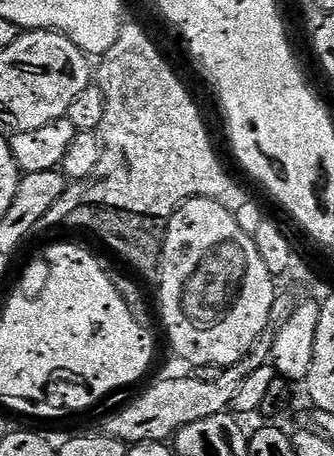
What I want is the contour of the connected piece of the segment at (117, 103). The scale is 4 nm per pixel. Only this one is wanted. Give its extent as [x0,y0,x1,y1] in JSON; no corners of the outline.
[40,21,231,227]

